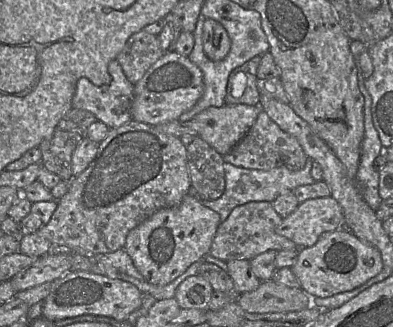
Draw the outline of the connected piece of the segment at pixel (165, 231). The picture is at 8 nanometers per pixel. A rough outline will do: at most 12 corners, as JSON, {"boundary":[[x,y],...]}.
{"boundary":[[195,194],[132,229],[124,249],[165,286],[210,253],[221,222]]}

